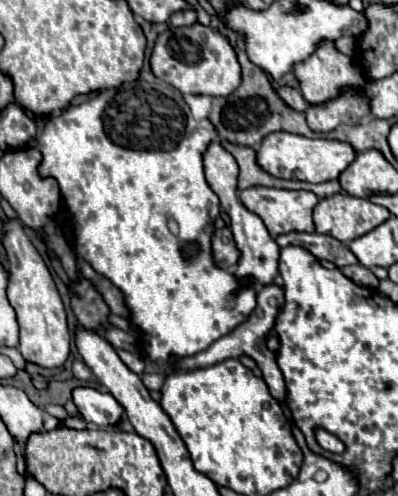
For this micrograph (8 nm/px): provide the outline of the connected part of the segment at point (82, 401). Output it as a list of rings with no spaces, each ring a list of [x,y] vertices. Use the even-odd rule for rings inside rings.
[[[78,387],[74,389],[72,397],[78,411],[88,423],[94,423],[98,427],[116,427],[120,421],[124,421],[124,407],[106,391]]]

